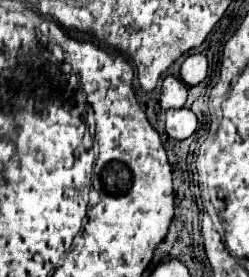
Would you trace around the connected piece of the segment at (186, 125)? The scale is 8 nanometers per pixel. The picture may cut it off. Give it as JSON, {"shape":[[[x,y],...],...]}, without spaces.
{"shape":[[[168,109],[166,111],[166,133],[172,139],[188,139],[198,127],[196,115],[190,109]]]}

